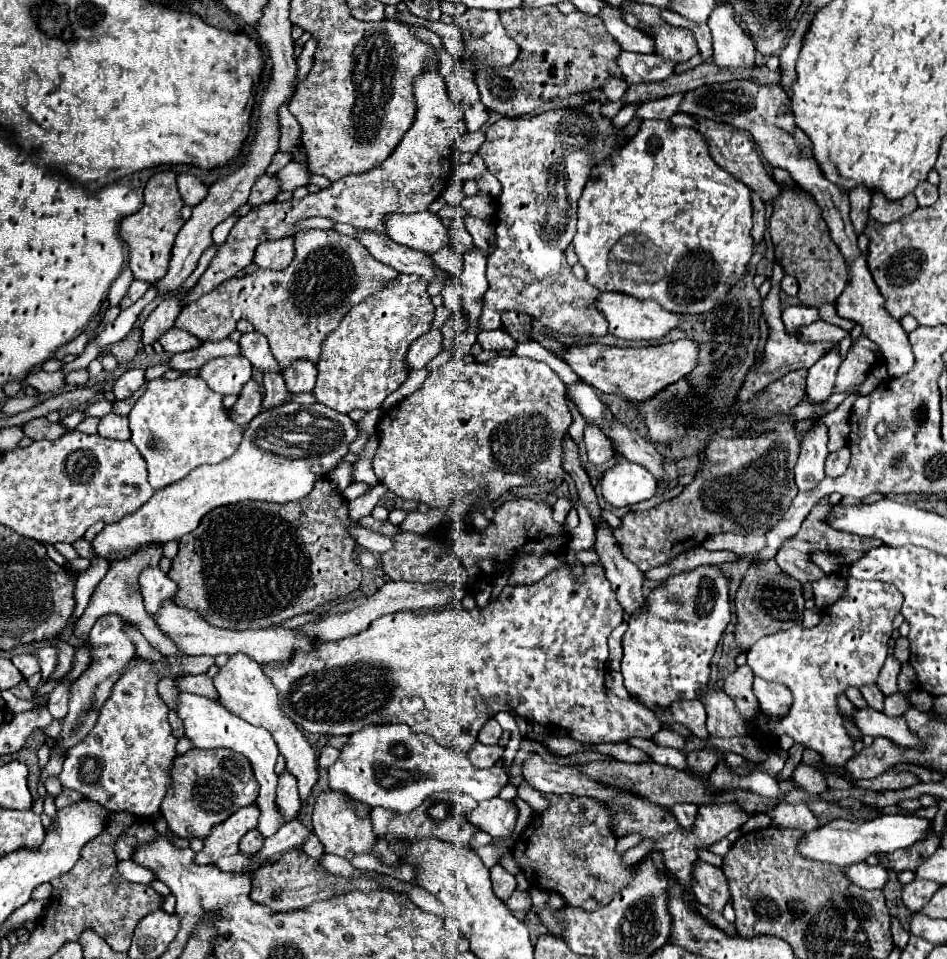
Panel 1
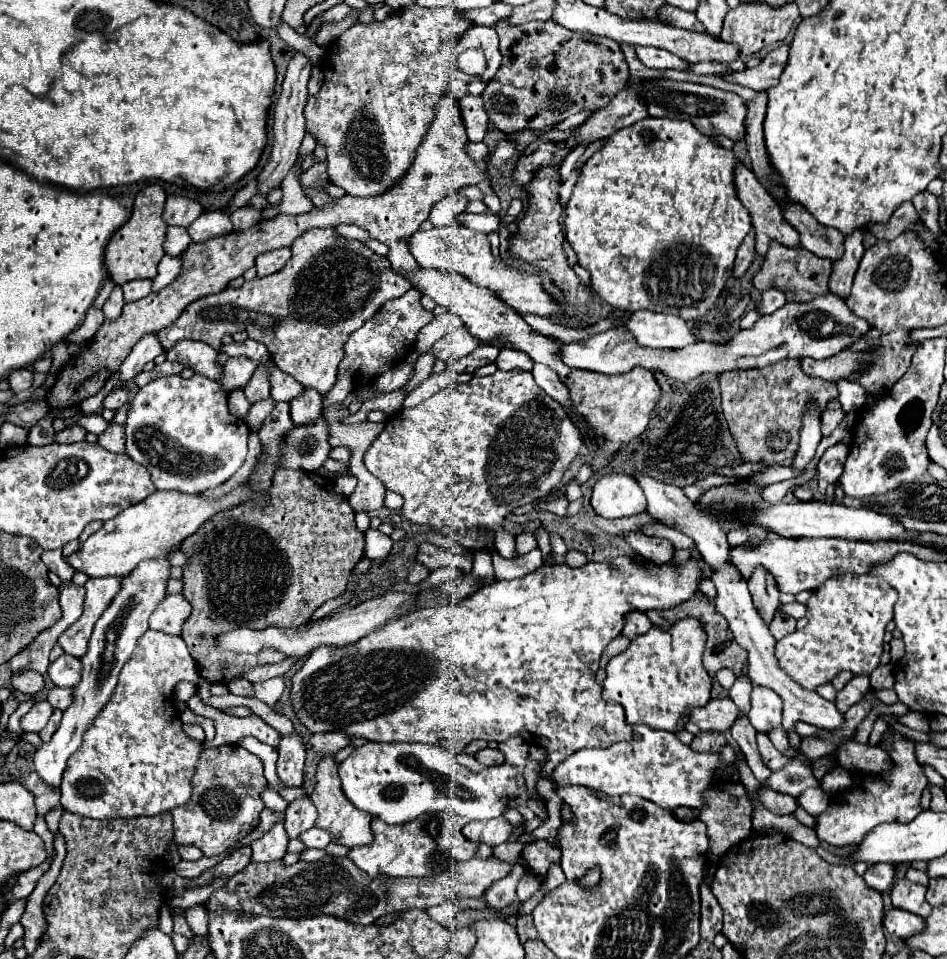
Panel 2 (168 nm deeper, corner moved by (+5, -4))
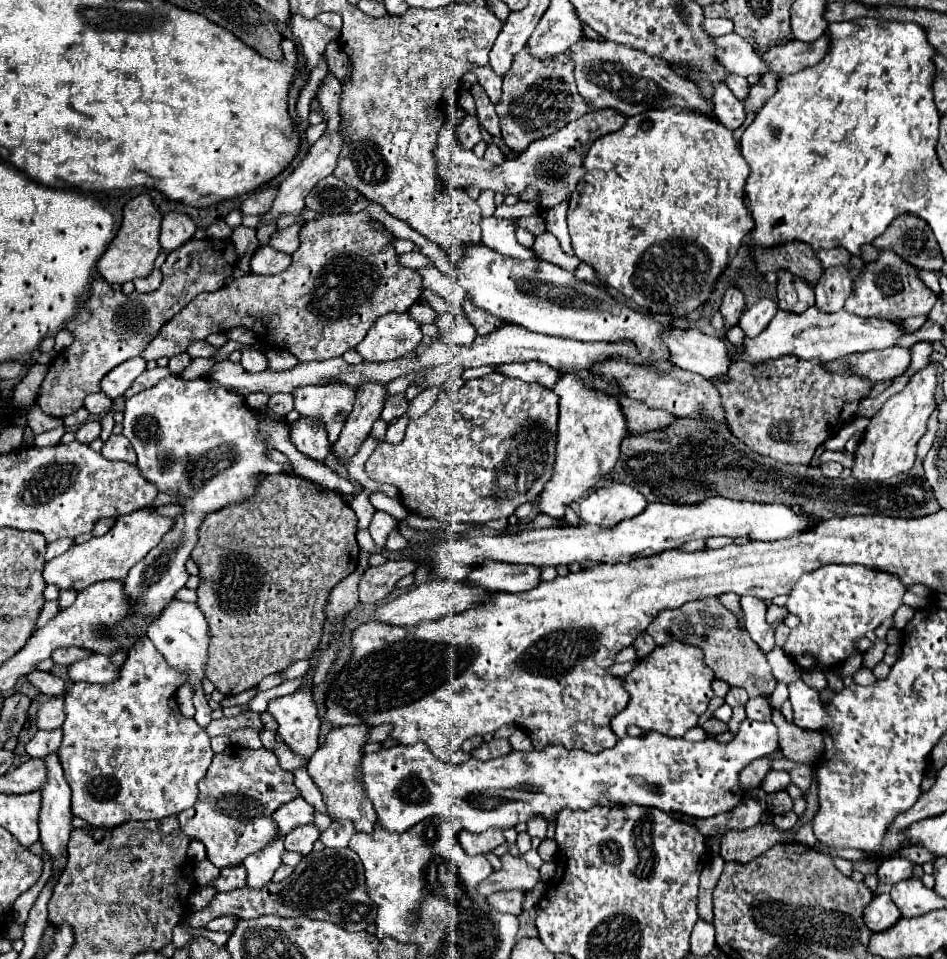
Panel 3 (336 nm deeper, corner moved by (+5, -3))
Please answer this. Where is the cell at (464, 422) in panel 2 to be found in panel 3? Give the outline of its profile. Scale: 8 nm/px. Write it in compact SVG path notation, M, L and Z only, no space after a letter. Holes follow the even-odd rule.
M497 372L467 380L457 392L439 392L435 406L421 418L409 422L401 444L379 444L369 456L365 472L371 480L397 486L403 506L423 518L473 524L509 518L517 506L533 502L551 478L559 414L557 404L559 396L537 382L527 384Z

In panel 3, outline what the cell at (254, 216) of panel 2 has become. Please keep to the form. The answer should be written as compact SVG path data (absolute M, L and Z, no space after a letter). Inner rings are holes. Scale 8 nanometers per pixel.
M237 226L233 230L233 236L231 236L233 244L235 244L235 252L237 252L237 258L241 258L243 254L253 254L259 246L257 242L257 236L255 236L255 230L253 228L245 228L245 226Z

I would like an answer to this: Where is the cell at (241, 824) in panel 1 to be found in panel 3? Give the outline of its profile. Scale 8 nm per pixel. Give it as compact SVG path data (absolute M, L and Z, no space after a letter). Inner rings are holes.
M301 796L283 804L275 814L273 814L277 826L279 826L279 834L285 836L289 834L293 828L303 826L303 824L313 824L315 820L315 810L309 802L305 802Z

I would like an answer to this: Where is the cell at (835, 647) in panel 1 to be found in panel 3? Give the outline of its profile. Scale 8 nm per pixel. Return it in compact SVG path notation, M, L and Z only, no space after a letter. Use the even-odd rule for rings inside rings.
M831 564L803 574L793 586L785 608L799 616L801 624L791 630L785 642L785 652L801 668L831 668L845 662L855 654L855 638L863 638L865 632L875 630L885 618L891 618L901 606L905 594L903 582L895 574L871 570L859 564Z

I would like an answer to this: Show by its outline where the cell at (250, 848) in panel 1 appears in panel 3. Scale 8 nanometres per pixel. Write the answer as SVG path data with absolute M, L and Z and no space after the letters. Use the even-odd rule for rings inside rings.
M235 866L235 868L229 868L229 870L221 870L221 876L217 880L211 882L211 886L217 890L217 892L231 892L231 890L237 890L237 888L243 888L245 886L245 868L243 866Z

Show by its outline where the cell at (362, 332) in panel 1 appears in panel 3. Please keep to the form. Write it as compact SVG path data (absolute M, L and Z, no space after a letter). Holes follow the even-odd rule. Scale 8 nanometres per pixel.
M391 312L381 316L371 326L365 340L355 350L363 356L363 360L389 362L403 358L403 354L415 350L421 338L421 326L415 320L411 320L407 312Z

